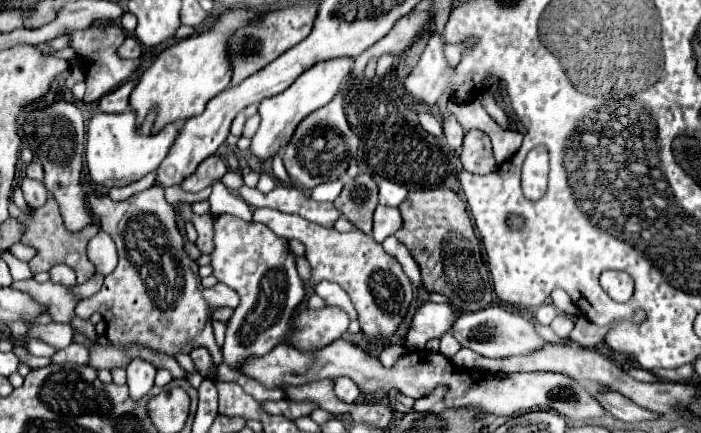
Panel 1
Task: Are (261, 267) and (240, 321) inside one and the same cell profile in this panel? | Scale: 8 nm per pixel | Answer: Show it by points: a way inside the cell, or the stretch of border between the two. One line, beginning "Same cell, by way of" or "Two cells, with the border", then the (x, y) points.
Same cell, by way of (252, 289)

